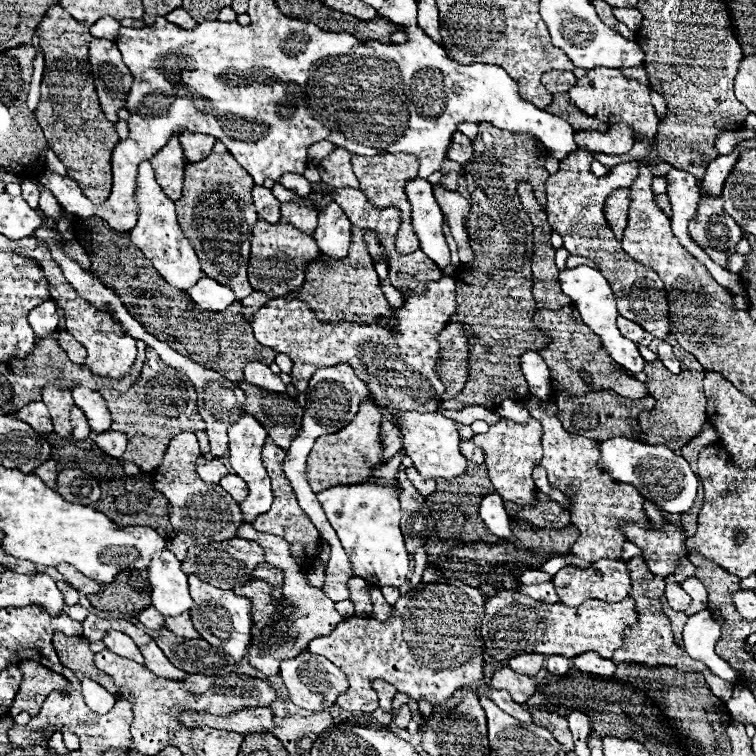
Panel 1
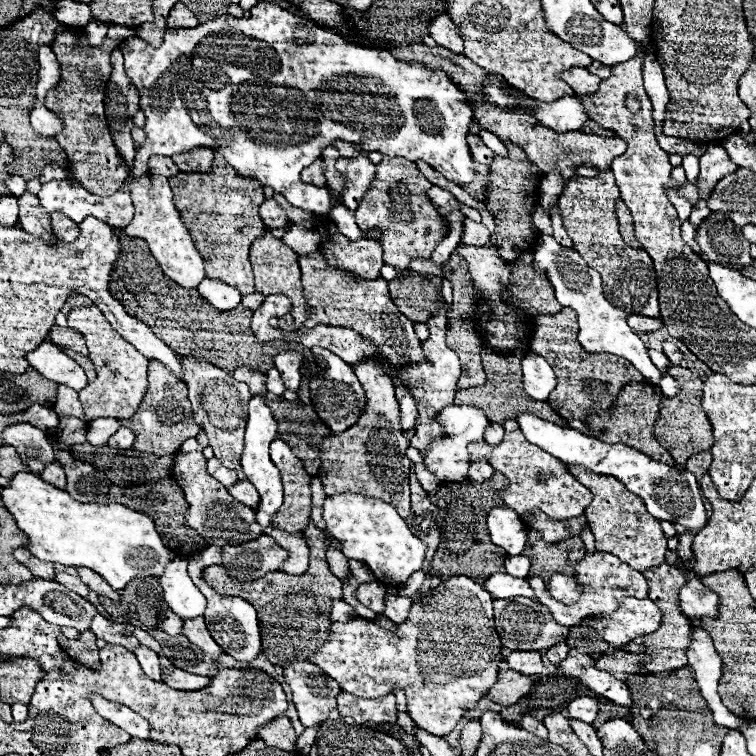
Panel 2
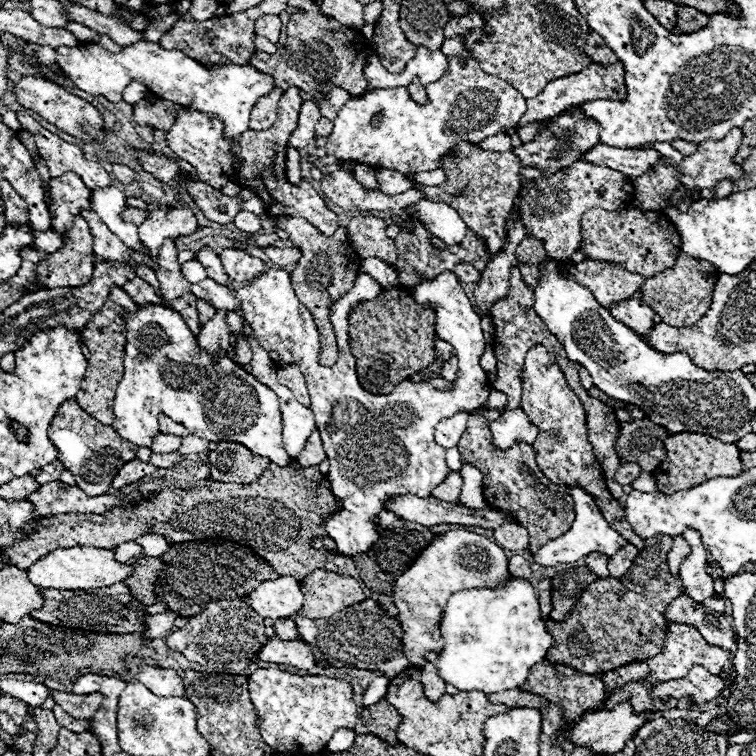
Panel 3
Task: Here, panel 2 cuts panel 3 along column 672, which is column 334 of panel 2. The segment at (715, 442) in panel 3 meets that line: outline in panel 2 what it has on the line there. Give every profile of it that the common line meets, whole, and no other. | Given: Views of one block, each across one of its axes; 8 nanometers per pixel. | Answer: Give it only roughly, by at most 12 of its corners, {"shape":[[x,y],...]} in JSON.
{"shape":[[370,358],[358,422],[320,442],[326,496],[410,514],[408,440],[394,384]]}

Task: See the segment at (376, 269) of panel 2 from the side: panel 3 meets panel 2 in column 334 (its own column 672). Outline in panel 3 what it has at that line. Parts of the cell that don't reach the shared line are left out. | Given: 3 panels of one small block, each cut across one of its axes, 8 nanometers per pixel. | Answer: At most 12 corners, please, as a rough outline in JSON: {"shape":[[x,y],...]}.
{"shape":[[634,208],[581,218],[584,258],[648,280],[672,268],[680,238],[660,238]]}

